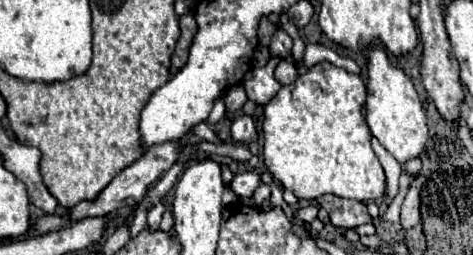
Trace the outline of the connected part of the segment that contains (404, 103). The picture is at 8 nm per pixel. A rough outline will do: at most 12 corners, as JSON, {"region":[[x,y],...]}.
{"region":[[368,57],[368,127],[404,165],[428,139],[408,75]]}

